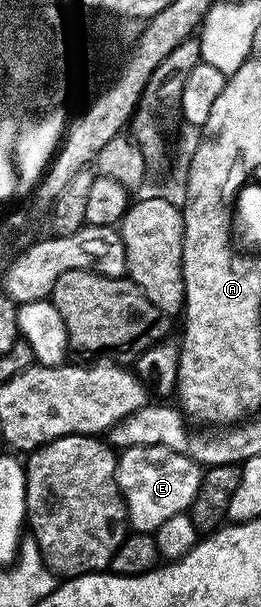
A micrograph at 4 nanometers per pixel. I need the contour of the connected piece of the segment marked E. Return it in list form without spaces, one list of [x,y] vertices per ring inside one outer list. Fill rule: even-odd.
[[[160,444],[123,449],[116,461],[116,481],[124,495],[124,507],[128,510],[127,523],[135,531],[155,533],[166,518],[188,512],[198,494],[201,475],[201,465],[195,460]]]

